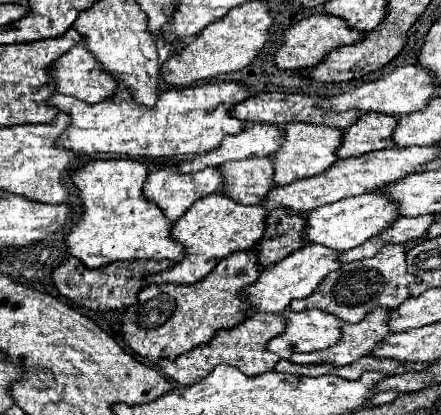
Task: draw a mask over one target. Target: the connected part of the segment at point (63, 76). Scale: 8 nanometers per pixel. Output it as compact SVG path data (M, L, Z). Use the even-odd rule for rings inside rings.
M75 45L57 59L53 75L57 79L57 93L71 95L87 103L109 99L109 95L119 87L119 81L111 73L103 71L101 63L85 45Z

